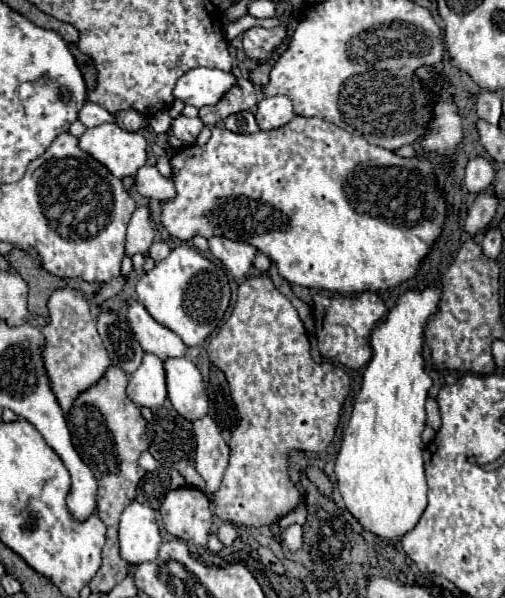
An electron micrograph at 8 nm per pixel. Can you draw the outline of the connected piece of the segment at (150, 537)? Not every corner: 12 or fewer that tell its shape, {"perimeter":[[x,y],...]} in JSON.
{"perimeter":[[132,502],[120,518],[120,556],[154,562],[160,528],[150,506]]}

